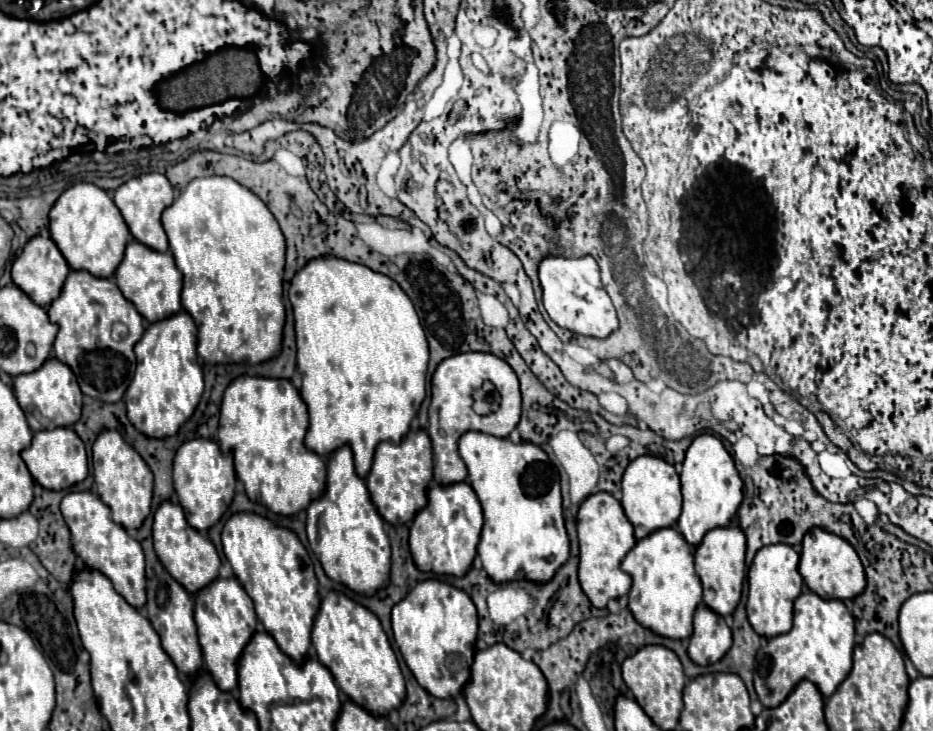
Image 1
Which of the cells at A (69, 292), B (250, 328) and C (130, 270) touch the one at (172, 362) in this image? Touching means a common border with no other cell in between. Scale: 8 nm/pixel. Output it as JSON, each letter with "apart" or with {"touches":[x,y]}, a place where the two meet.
{"A":{"touches":[136,361]},"B":{"touches":[197,334]},"C":{"touches":[164,317]}}

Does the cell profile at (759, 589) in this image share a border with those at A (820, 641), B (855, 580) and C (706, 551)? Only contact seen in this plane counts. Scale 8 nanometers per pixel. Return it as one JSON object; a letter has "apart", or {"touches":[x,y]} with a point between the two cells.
{"A":{"touches":[792,616]},"B":{"touches":[799,570]},"C":{"touches":[746,571]}}

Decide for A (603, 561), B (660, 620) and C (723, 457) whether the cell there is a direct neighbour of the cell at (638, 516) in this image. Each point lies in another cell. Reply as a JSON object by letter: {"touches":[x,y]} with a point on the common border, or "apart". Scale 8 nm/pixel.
{"A":{"touches":[627,519]},"B":{"touches":[655,531]},"C":{"touches":[682,500]}}

